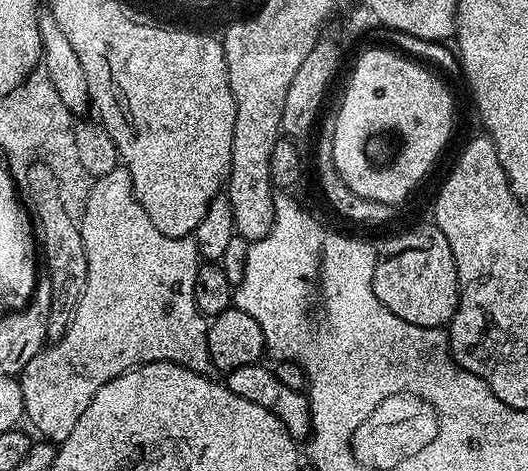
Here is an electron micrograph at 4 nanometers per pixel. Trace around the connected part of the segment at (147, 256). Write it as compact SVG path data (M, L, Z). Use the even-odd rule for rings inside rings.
M115 169L91 184L81 233L86 245L88 276L72 323L63 337L36 355L18 376L27 422L36 426L40 434L37 436L57 445L70 437L74 425L78 425L78 417L86 413L86 405L90 405L98 389L122 373L158 361L177 363L200 375L213 370L208 348L209 320L194 301L194 281L202 262L195 238L175 239L158 233L154 221L146 217L146 209L136 200L132 178L126 169Z

